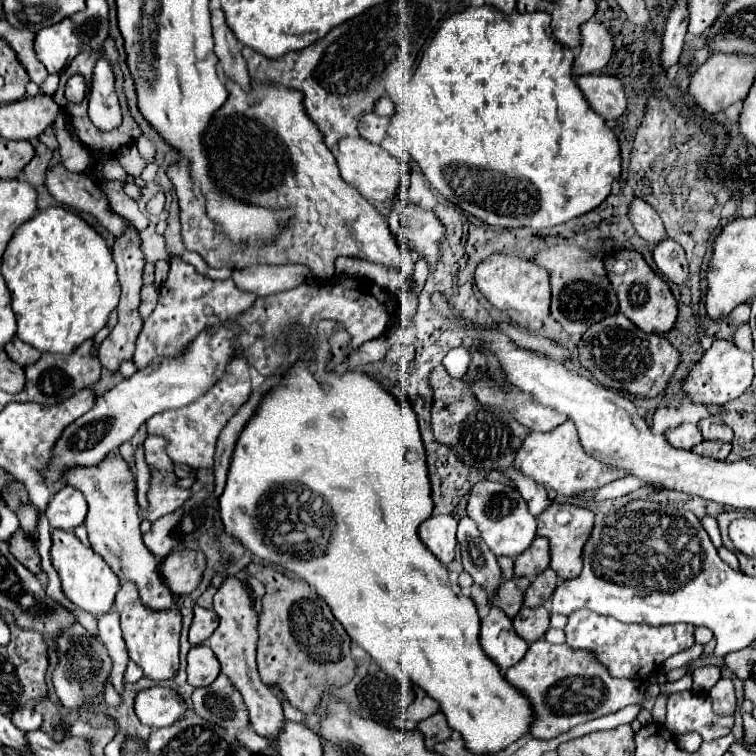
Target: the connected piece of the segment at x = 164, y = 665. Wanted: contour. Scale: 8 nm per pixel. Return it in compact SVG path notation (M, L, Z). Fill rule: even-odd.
M132 582L124 584L118 594L114 608L120 612L122 620L122 634L124 642L128 648L130 658L142 668L144 678L150 680L172 680L178 674L178 654L180 654L180 632L182 632L182 616L176 610L164 610L164 612L154 612L142 606L138 598L138 590Z

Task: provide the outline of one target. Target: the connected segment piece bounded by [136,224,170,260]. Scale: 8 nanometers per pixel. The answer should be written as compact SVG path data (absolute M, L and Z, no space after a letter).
M150 224L144 230L136 230L136 234L140 238L140 250L142 250L144 258L166 258L166 260L170 260L170 256L166 254L164 238L156 234L154 224Z

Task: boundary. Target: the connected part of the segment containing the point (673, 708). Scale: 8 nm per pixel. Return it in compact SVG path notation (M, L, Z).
M690 690L672 694L666 704L664 726L674 734L698 732L704 742L716 740L730 734L734 724L732 716L719 716L712 710L712 700L708 694L694 694Z

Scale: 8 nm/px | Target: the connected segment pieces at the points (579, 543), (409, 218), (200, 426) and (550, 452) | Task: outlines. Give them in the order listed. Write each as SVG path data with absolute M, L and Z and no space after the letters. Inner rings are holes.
M552 504L548 510L544 510L538 518L538 534L546 536L550 540L550 554L552 554L552 562L550 568L562 578L576 578L576 574L580 574L582 570L582 550L584 550L584 542L590 538L592 534L592 524L594 524L594 512L590 512L588 508L580 508L580 506L572 506L572 504ZM566 510L572 514L572 520L568 524L558 524L554 520L554 516Z
M406 188L398 190L388 222L398 242L414 244L416 252L422 254L430 266L436 262L436 242L444 236L444 226L436 220L432 210L422 210L416 204L408 204Z
M234 346L234 358L230 358L224 378L212 386L212 390L206 390L192 406L184 406L180 410L160 412L152 416L146 422L146 430L152 436L166 438L166 454L174 464L186 464L194 470L202 468L214 468L214 450L216 450L216 438L220 430L226 426L226 422L236 414L236 410L248 400L252 388L250 388L250 364L244 358L244 352L240 346Z
M570 420L560 424L556 430L550 430L548 434L530 432L528 438L524 440L524 444L520 446L520 450L516 452L514 466L516 466L516 470L522 470L524 476L536 480L536 484L548 486L556 494L562 494L562 496L574 496L580 490L600 488L616 478L626 476L624 470L604 466L602 462L588 456L582 450L580 440L576 436L576 426Z

